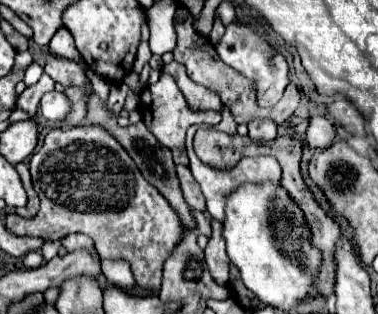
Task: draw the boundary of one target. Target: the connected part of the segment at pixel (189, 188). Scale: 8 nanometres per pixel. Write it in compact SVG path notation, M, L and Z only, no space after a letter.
M176 167L176 173L178 173L178 179L180 179L180 189L182 189L182 195L186 199L186 203L198 211L204 211L206 209L206 203L202 199L202 191L198 187L198 183L194 183L194 177L190 173L188 167Z

